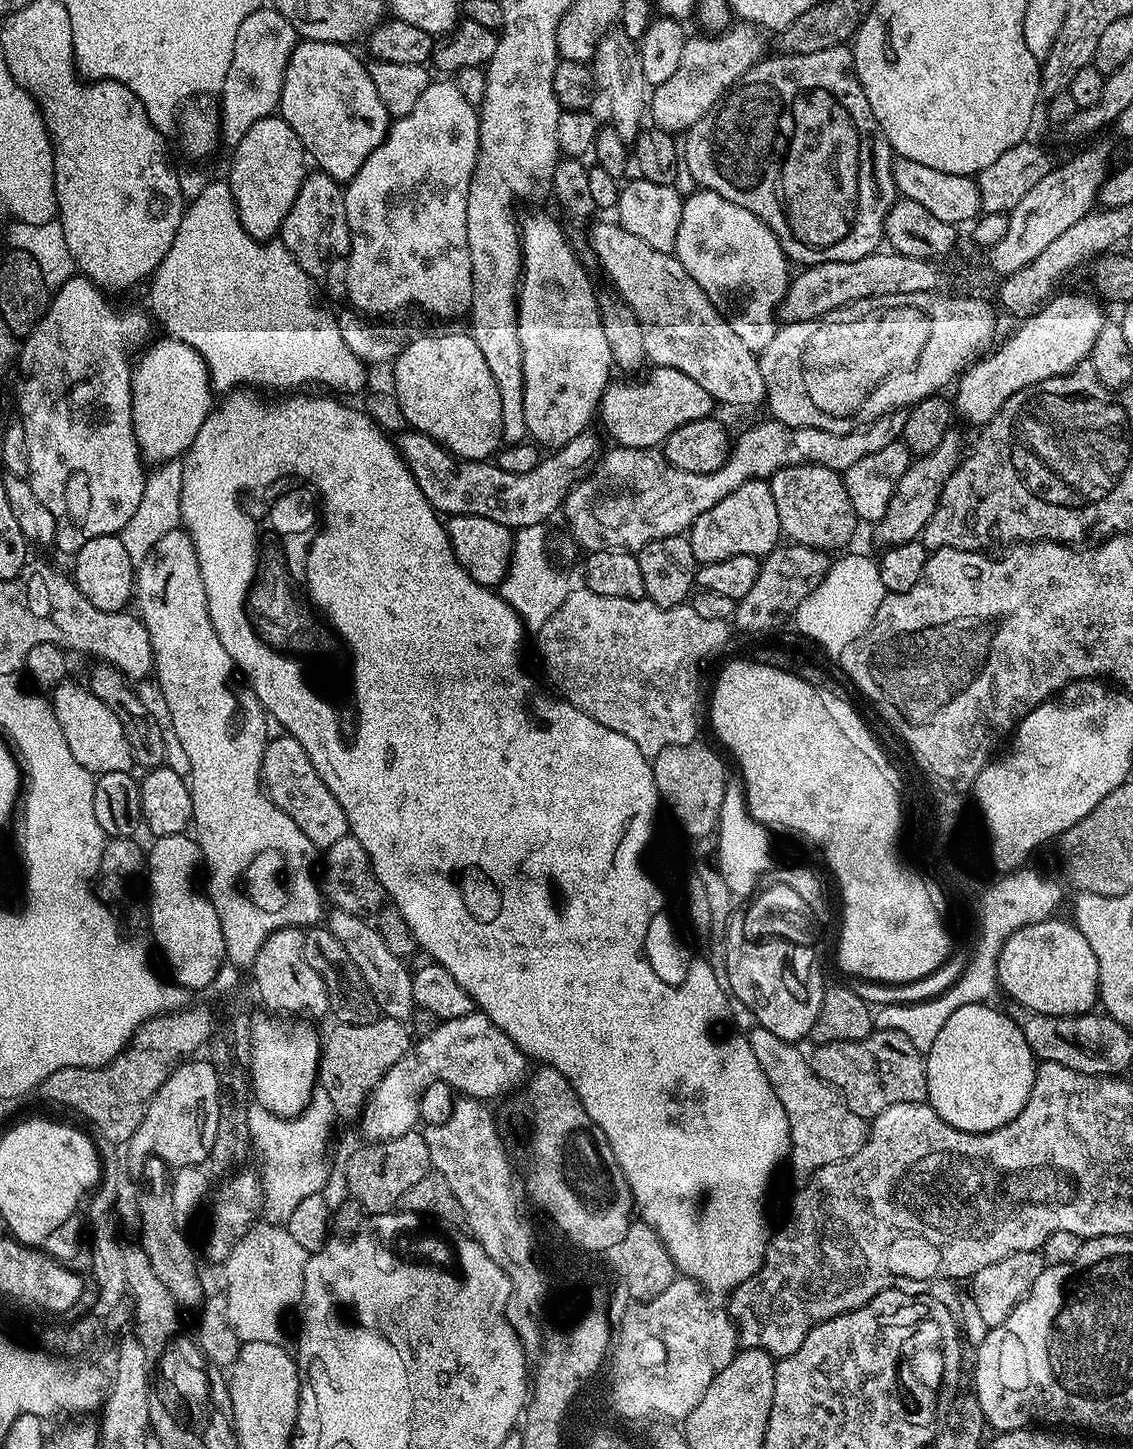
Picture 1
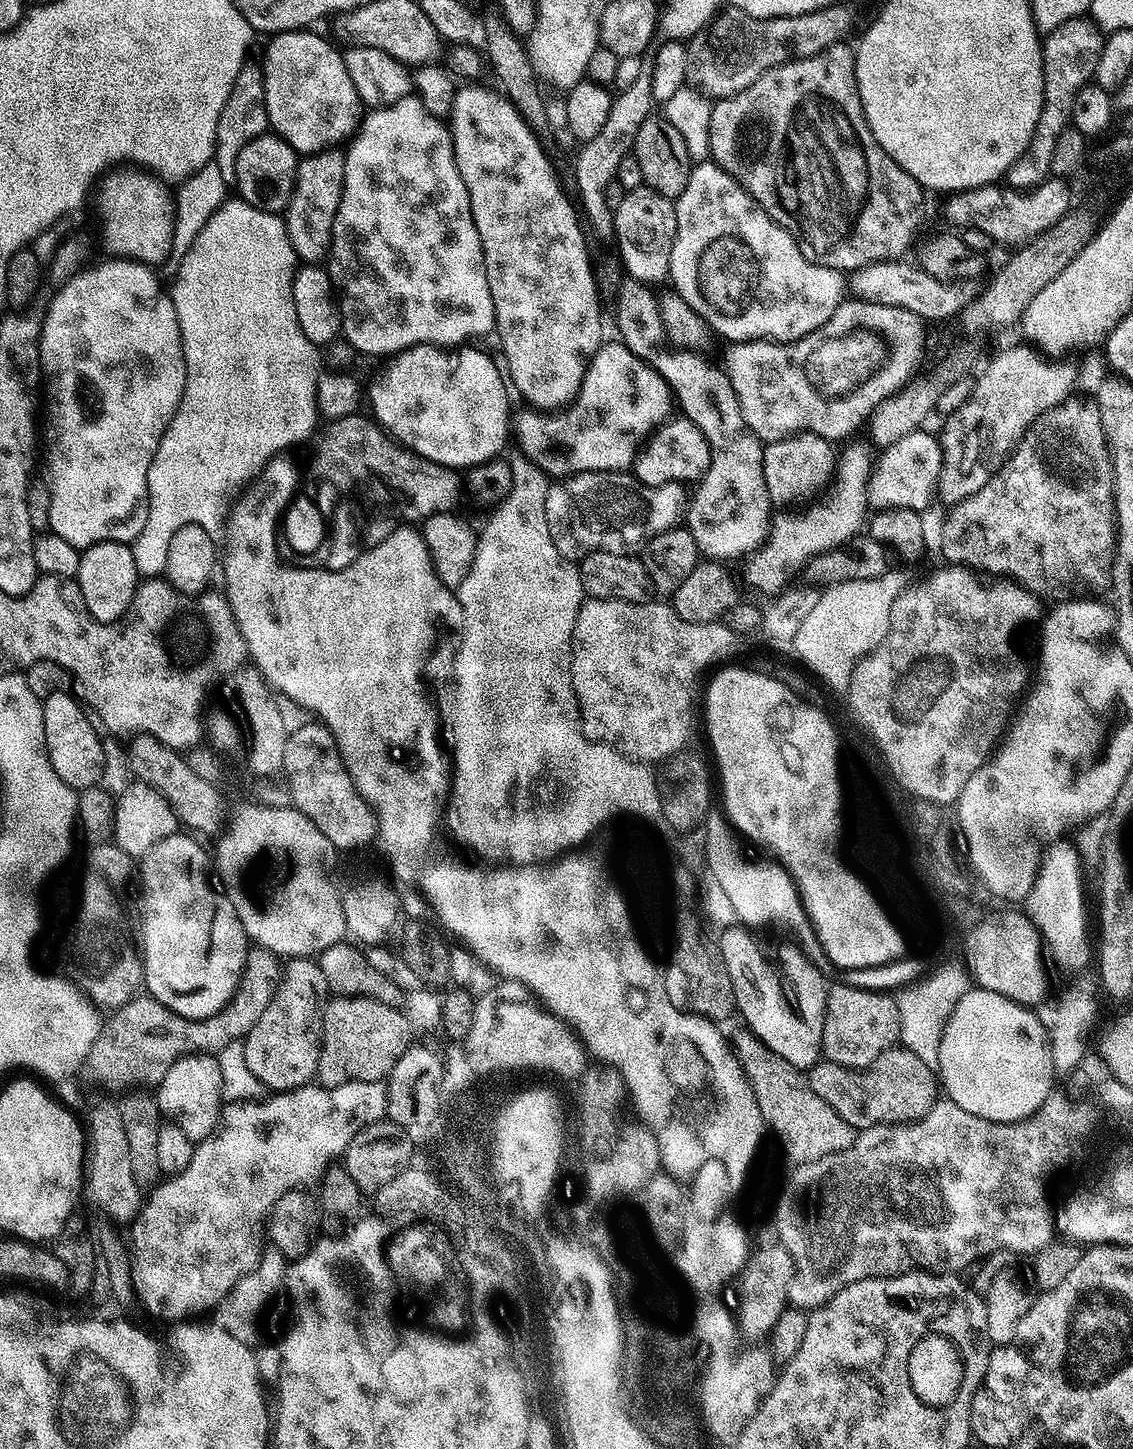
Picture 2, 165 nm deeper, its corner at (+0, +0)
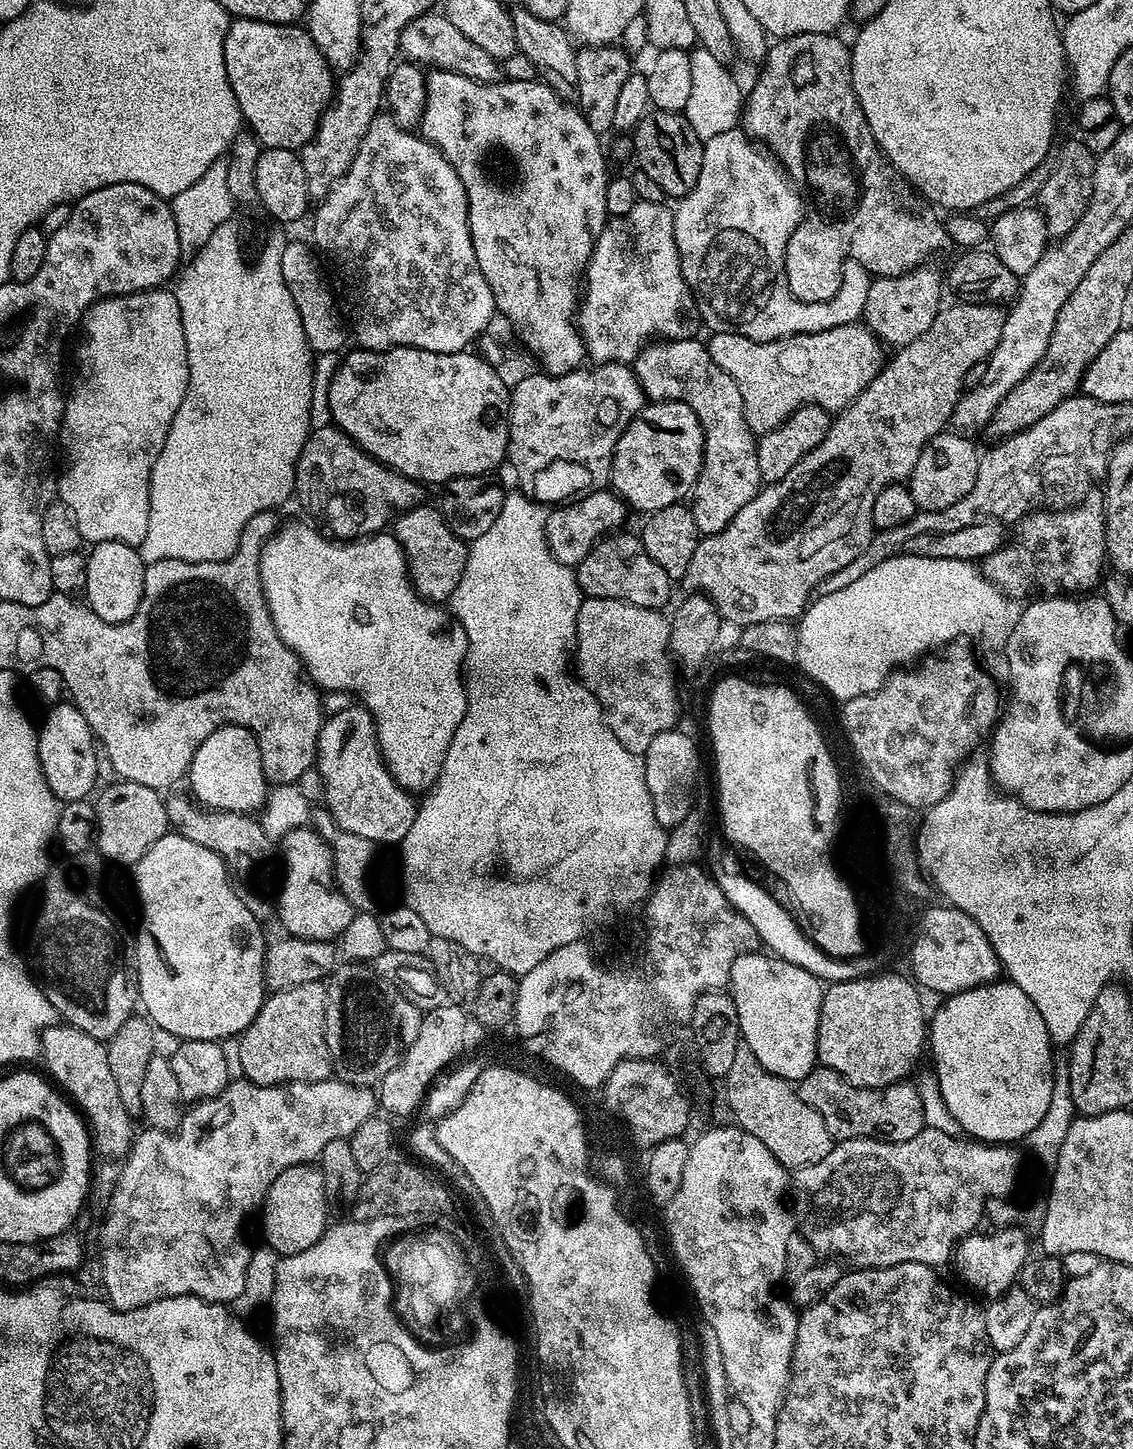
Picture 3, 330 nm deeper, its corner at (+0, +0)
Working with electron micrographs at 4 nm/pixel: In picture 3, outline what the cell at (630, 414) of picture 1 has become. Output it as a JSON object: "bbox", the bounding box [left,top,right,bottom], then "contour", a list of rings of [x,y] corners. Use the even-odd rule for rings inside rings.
{"bbox":[507,364,646,506],"contour":[[[596,364],[588,367],[568,372],[565,376],[550,376],[536,370],[533,376],[522,377],[510,388],[512,409],[508,411],[507,459],[510,464],[512,460],[517,478],[532,487],[532,499],[545,506],[559,506],[589,490],[603,489],[609,483],[618,438],[622,438],[628,423],[644,409],[646,403],[642,386],[629,365]]]}

